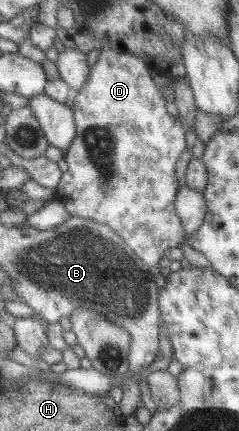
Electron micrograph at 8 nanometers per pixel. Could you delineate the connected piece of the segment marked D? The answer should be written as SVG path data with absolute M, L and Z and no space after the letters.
M104 48L101 51L88 83L73 100L78 131L70 149L64 152L68 171L61 174L56 189L56 198L66 206L71 217L87 218L115 230L149 270L159 264L165 250L189 242L176 204L181 188L177 181L177 162L187 150L187 132L183 121L167 112L166 99L153 80L152 71L146 59L126 50Z

